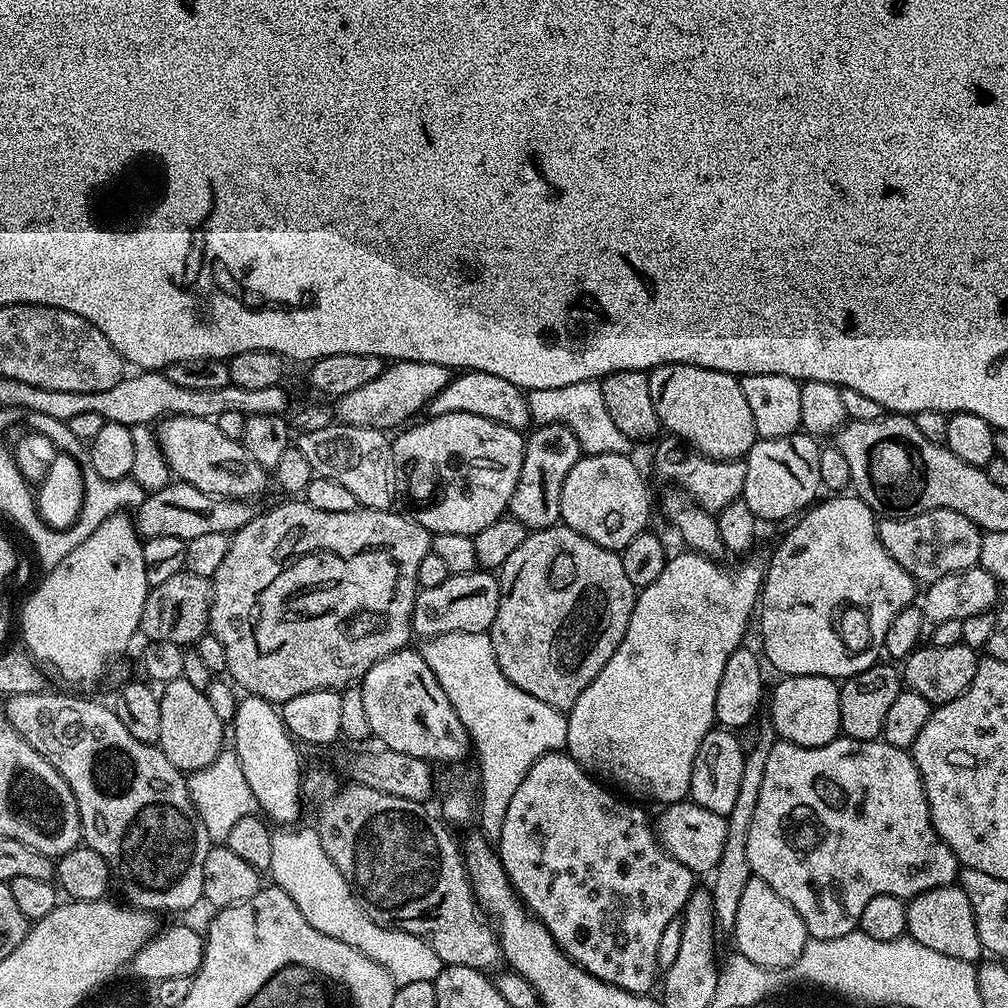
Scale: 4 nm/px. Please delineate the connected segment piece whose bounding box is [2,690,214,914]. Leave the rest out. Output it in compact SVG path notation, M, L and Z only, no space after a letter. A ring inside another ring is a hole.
M48 691L20 693L17 696L9 695L3 701L2 707L6 710L6 718L10 718L10 726L14 726L14 730L18 730L20 737L30 746L34 746L34 750L38 750L38 754L42 754L42 758L46 758L46 762L50 762L50 766L54 766L54 770L58 770L58 774L62 774L62 778L66 778L66 782L78 802L80 835L83 843L90 850L98 850L98 854L102 854L102 858L108 863L109 873L114 877L114 888L117 888L125 896L123 899L131 907L143 908L145 912L153 914L184 912L187 908L194 907L196 903L201 903L204 895L202 890L202 866L206 866L206 854L214 845L210 834L206 834L206 826L202 826L202 818L198 818L198 810L190 798L185 773L178 771L170 762L170 758L166 758L164 751L157 745L138 742L138 738L134 738L134 734L130 734L130 730L126 730L126 726L122 726L122 722L109 705L107 708L106 705L99 704L96 700L87 700L84 697L87 695L84 694L67 696L64 692Z

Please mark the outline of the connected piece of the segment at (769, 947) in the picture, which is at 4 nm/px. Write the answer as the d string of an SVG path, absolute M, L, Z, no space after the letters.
M752 876L750 882L746 882L746 890L742 890L738 918L734 918L730 936L736 939L735 951L739 955L769 970L795 965L810 939L798 910L794 910L786 898L778 898L778 894L774 894L774 890L757 876Z

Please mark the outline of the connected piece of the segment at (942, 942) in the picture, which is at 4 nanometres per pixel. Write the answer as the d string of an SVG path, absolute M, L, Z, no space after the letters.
M953 882L926 890L922 894L911 897L905 910L905 926L907 935L914 942L922 942L929 950L938 950L938 954L946 954L949 958L979 961L982 956L978 926L974 926L974 910L970 907L970 898L960 889L959 883Z

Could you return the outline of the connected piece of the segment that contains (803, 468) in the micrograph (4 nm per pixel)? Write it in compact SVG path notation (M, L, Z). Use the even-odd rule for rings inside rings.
M807 434L773 440L757 439L746 457L746 486L742 497L757 521L784 520L792 515L795 517L821 495L822 485L818 478L820 450L821 445Z

